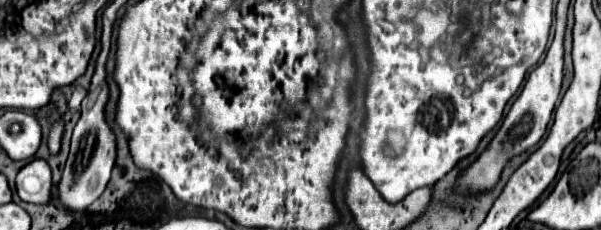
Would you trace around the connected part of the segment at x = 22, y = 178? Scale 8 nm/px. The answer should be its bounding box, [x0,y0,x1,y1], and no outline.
[16,159,50,203]

